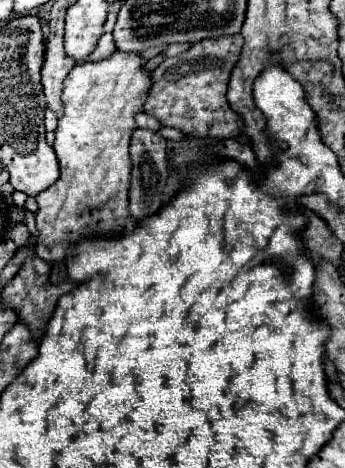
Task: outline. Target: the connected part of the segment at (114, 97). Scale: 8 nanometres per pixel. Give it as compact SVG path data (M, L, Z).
M114 52L110 58L100 62L84 62L76 64L72 72L64 80L64 116L56 128L54 152L60 162L60 178L36 196L38 212L36 212L36 228L38 228L38 242L34 252L50 260L50 284L64 282L66 268L64 268L64 254L68 244L78 240L84 234L112 234L122 232L128 220L128 190L130 190L130 132L136 128L134 114L142 110L142 102L150 88L150 72L142 68L144 60L138 54L124 54Z

